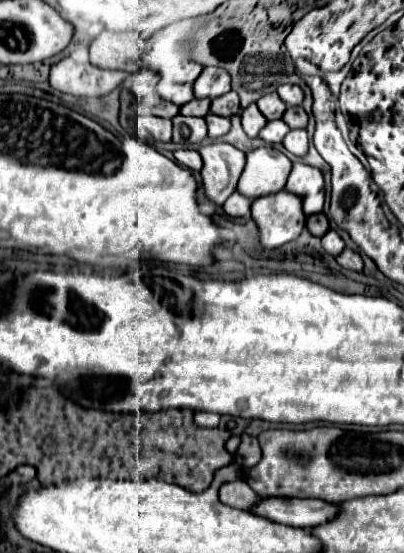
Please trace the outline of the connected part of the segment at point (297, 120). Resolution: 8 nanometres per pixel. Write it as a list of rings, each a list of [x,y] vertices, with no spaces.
[[[288,107],[282,117],[290,129],[304,129],[308,123],[308,115],[302,107]]]

